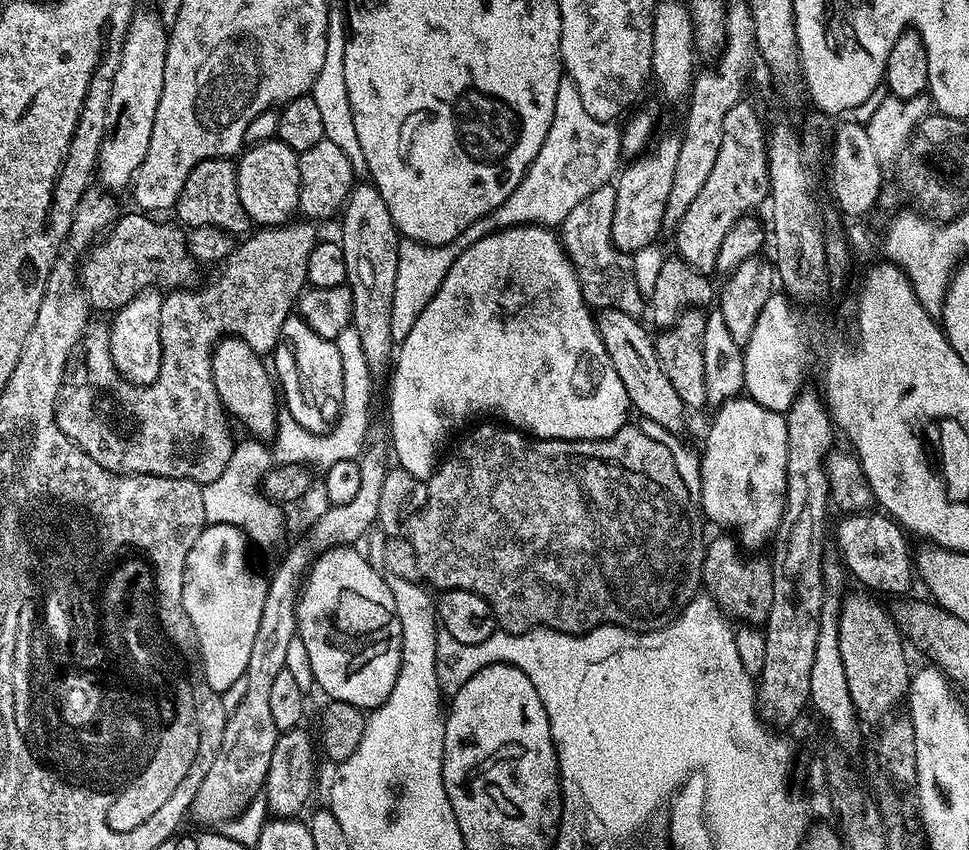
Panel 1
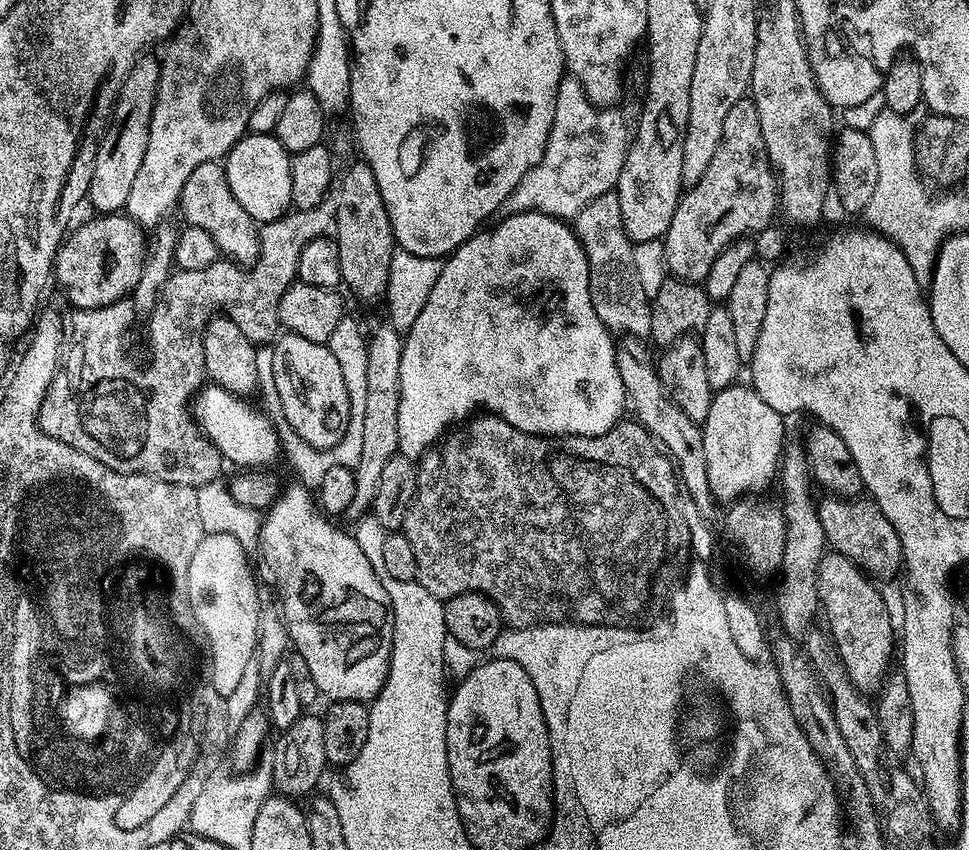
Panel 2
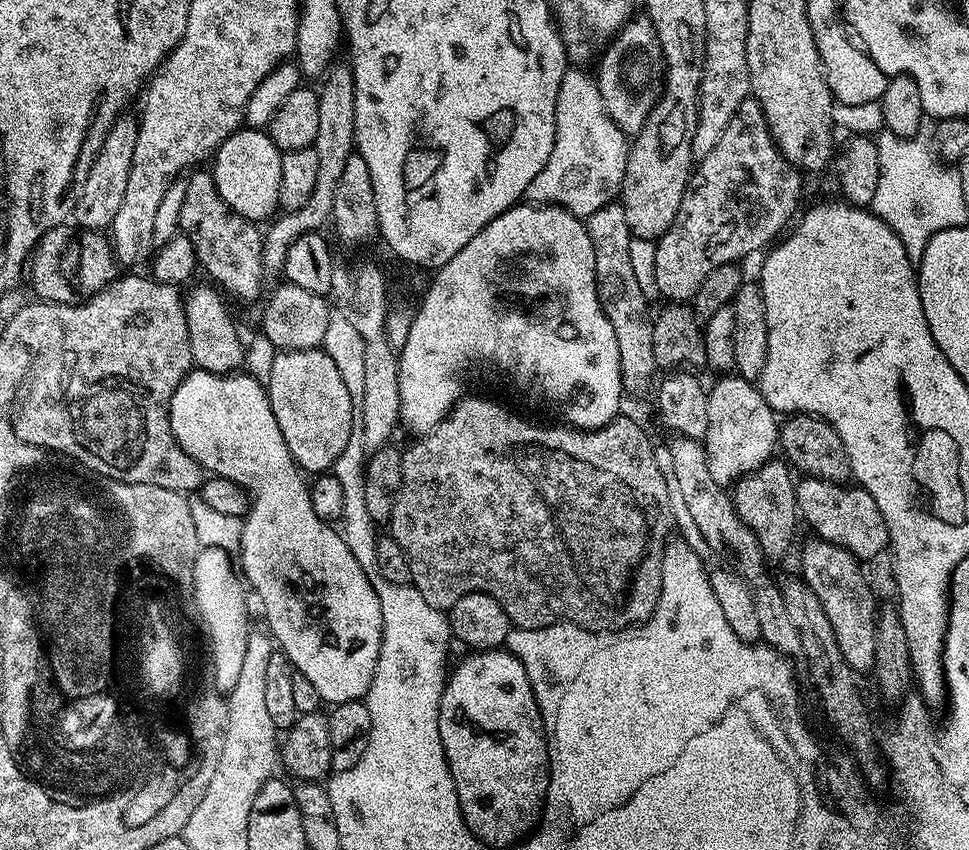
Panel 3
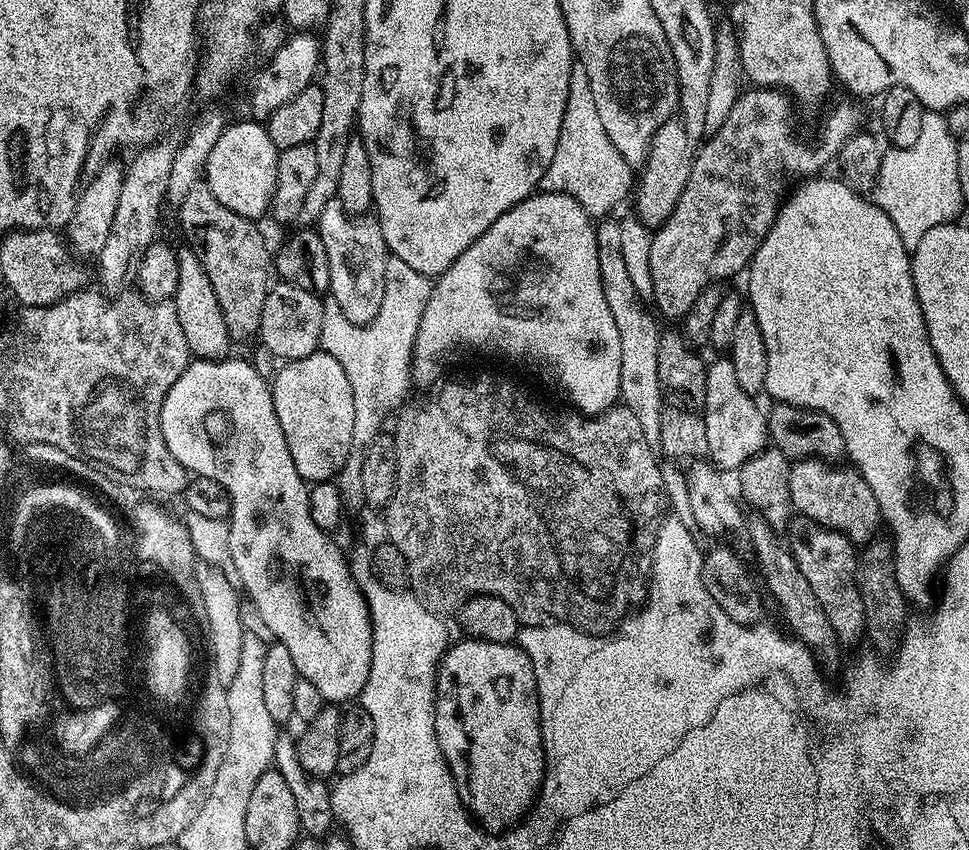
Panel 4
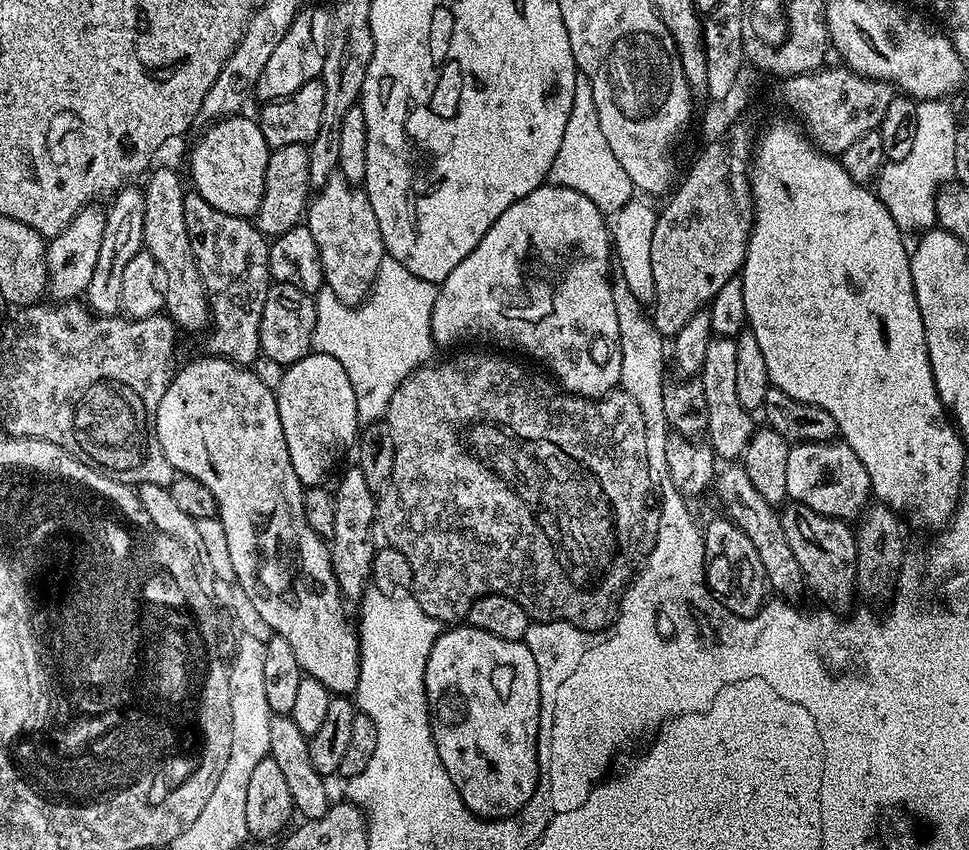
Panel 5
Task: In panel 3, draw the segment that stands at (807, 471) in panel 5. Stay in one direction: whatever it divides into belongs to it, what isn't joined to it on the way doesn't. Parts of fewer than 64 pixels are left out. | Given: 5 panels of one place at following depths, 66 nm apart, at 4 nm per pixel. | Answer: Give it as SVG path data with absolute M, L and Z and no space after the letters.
M808 476L801 479L796 486L796 511L799 519L804 520L813 528L815 535L826 542L834 542L834 546L847 548L857 560L867 562L871 556L876 556L880 551L889 547L888 531L886 522L882 522L882 510L870 498L870 494L865 488L859 486L845 486L842 484L832 484L828 480L820 480L817 476Z

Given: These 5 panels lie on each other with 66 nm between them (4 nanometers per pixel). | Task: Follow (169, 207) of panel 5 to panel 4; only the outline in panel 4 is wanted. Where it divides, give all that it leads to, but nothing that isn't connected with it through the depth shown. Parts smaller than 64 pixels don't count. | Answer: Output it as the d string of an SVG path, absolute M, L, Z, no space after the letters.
M187 246L176 248L178 262L178 286L176 293L170 297L176 308L178 322L182 322L182 334L186 334L186 346L193 357L202 360L223 360L234 347L232 335L226 330L226 318L222 318L222 306L218 306L218 294L214 294L214 286L210 286L210 278L202 262Z

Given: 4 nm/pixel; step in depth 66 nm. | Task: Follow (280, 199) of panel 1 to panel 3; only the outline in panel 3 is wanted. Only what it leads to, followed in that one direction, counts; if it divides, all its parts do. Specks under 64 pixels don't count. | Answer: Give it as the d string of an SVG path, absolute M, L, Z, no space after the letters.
M244 126L230 134L211 157L210 171L226 206L242 214L242 218L261 222L277 215L282 186L282 153L274 146L267 131Z

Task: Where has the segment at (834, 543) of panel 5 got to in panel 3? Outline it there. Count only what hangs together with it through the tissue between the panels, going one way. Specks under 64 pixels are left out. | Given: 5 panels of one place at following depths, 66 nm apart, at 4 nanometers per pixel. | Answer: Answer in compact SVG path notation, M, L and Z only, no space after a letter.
M811 538L800 552L799 575L818 594L830 626L834 626L834 638L838 638L838 650L842 658L857 674L869 671L874 662L874 642L876 641L876 617L878 603L870 585L860 573L861 561L857 560L847 548L834 546L819 538Z

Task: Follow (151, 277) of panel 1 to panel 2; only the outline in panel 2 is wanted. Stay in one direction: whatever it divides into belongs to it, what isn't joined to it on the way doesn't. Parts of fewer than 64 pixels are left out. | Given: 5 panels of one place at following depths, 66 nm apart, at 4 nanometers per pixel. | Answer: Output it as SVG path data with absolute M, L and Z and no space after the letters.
M100 214L80 224L59 241L54 259L54 280L60 283L73 309L101 308L123 299L139 280L146 251L146 232L127 214Z

